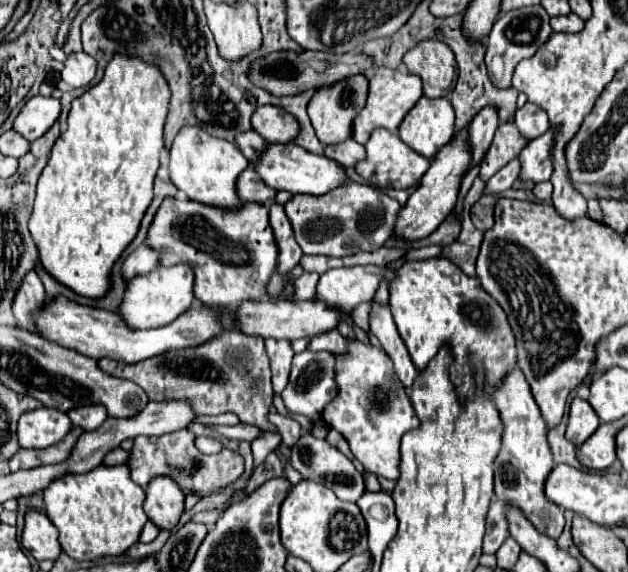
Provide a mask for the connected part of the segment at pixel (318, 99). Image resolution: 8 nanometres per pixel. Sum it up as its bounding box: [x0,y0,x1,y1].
[308,75,368,145]

